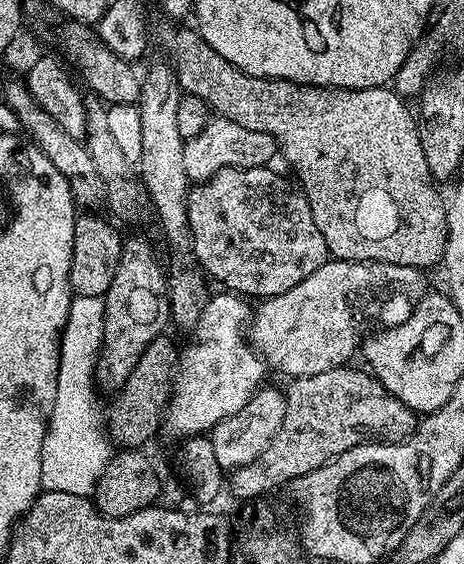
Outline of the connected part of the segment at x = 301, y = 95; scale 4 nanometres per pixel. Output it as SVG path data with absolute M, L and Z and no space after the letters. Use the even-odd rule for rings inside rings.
M165 24L157 30L157 38L161 41L161 46L165 49L168 65L173 67L173 73L177 75L177 84L184 93L191 96L199 96L209 105L210 111L214 115L231 120L235 124L243 124L243 128L251 128L264 134L272 134L274 143L279 147L279 154L289 161L291 169L297 173L300 189L303 191L305 199L309 201L311 216L315 216L315 224L319 227L319 232L323 232L323 240L327 244L330 255L336 256L342 262L386 262L389 268L418 268L417 266L433 266L442 261L447 248L447 209L446 199L441 199L438 183L431 177L431 168L427 168L427 156L423 156L423 144L421 143L421 131L418 119L413 118L413 114L408 110L406 99L397 93L396 89L388 85L372 86L371 88L359 88L358 90L344 90L338 86L302 86L299 82L288 82L282 78L260 78L251 76L235 64L231 64L196 29L188 30L185 24Z

